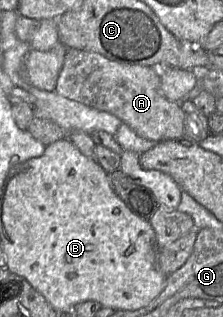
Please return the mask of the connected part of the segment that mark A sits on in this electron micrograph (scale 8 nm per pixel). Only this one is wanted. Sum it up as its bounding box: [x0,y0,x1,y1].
[55,48,184,141]

